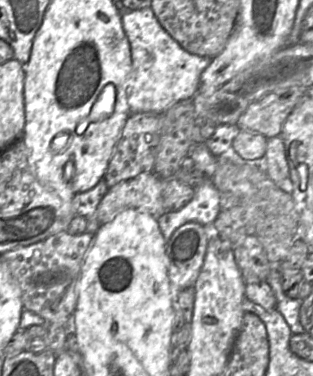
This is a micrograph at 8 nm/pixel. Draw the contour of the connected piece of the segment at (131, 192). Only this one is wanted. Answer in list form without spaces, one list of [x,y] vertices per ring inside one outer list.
[[[152,171],[118,183],[102,198],[96,210],[96,218],[104,225],[128,208],[136,208],[153,216],[159,216],[165,212],[164,182],[164,179]]]

